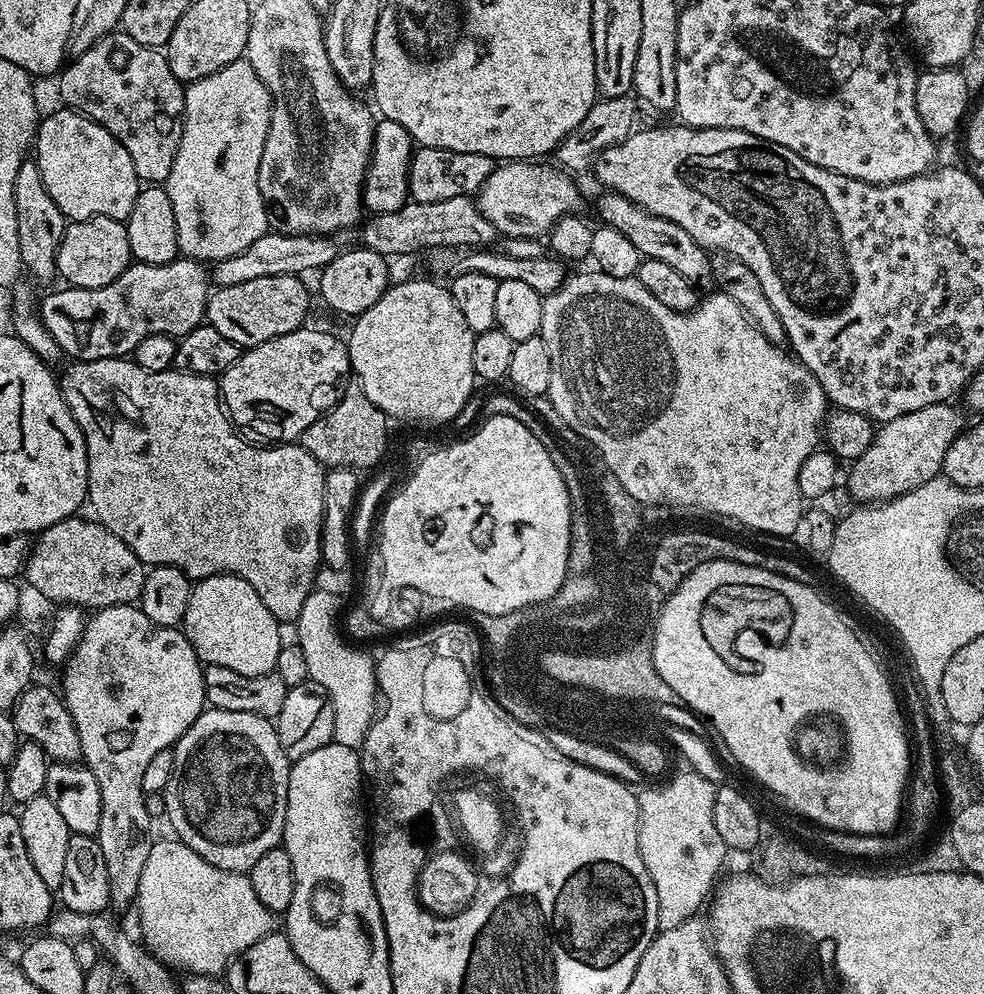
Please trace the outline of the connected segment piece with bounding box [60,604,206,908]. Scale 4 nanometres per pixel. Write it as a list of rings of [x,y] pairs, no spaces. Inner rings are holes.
[[[115,604],[97,609],[87,619],[83,634],[62,671],[62,699],[78,730],[83,763],[98,779],[102,794],[102,817],[96,837],[110,878],[109,903],[114,908],[130,908],[135,903],[138,882],[152,845],[150,812],[141,786],[142,777],[158,751],[173,747],[204,711],[204,666],[181,629],[158,626],[146,617],[139,605]]]

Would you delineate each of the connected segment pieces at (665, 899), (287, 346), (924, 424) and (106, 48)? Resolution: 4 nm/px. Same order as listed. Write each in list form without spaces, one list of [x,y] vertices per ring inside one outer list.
[[[685,771],[673,780],[665,779],[660,782],[665,784],[660,784],[657,788],[641,787],[636,797],[638,850],[642,854],[642,862],[646,862],[646,874],[650,874],[650,882],[654,882],[654,890],[658,894],[658,929],[662,932],[674,930],[674,926],[682,926],[682,922],[693,919],[699,913],[696,911],[700,907],[705,907],[717,883],[716,875],[724,864],[724,855],[729,855],[730,852],[714,827],[714,798],[717,785],[696,771]]]
[[[305,326],[241,351],[234,366],[230,366],[230,370],[219,377],[218,383],[224,410],[237,429],[245,433],[253,432],[254,435],[261,436],[264,439],[261,441],[264,442],[296,442],[306,426],[310,426],[310,422],[318,419],[323,412],[330,411],[340,401],[352,375],[347,343],[341,337],[339,340],[332,332]]]
[[[945,402],[922,406],[922,410],[910,410],[910,414],[902,414],[902,418],[880,424],[870,450],[866,450],[862,458],[851,461],[849,468],[852,469],[846,472],[848,492],[856,502],[893,500],[937,479],[944,467],[946,450],[950,450],[950,442],[954,442],[966,427],[963,414],[954,405]]]
[[[117,30],[103,36],[71,62],[58,76],[60,96],[64,99],[61,101],[110,130],[126,146],[126,154],[134,158],[134,170],[140,181],[152,186],[163,185],[170,166],[174,166],[184,129],[185,85],[174,78],[167,55],[134,42],[134,38]]]

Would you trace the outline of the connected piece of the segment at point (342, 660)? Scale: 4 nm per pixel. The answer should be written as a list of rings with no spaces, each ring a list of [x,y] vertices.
[[[313,590],[306,602],[302,602],[302,614],[294,621],[295,639],[302,654],[306,654],[308,680],[322,686],[334,706],[333,741],[342,746],[359,749],[366,738],[368,728],[378,712],[376,665],[373,657],[351,648],[336,629],[336,615],[340,612],[340,600],[332,592]]]

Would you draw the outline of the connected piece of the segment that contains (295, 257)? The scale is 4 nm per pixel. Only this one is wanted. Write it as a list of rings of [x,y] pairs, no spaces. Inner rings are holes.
[[[269,230],[262,234],[262,238],[250,242],[242,254],[231,256],[225,260],[217,260],[211,265],[210,276],[219,287],[238,286],[238,282],[251,282],[253,278],[267,276],[300,276],[304,272],[315,273],[326,267],[342,251],[335,235],[331,236],[303,236],[302,234],[286,234]]]

